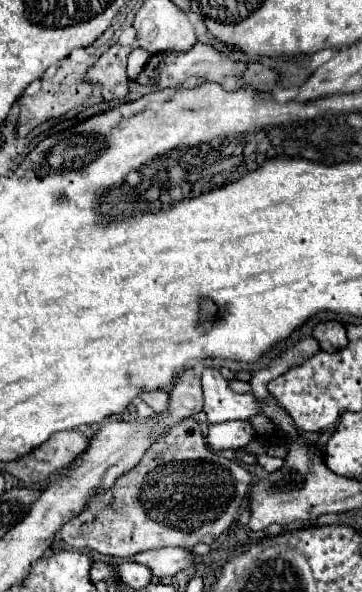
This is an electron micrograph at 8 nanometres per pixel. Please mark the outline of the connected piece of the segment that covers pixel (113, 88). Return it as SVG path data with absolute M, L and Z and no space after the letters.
M114 44L110 46L96 64L88 70L86 78L90 82L100 82L104 86L104 100L124 98L128 94L128 76L126 76L126 56L132 52L130 46Z

